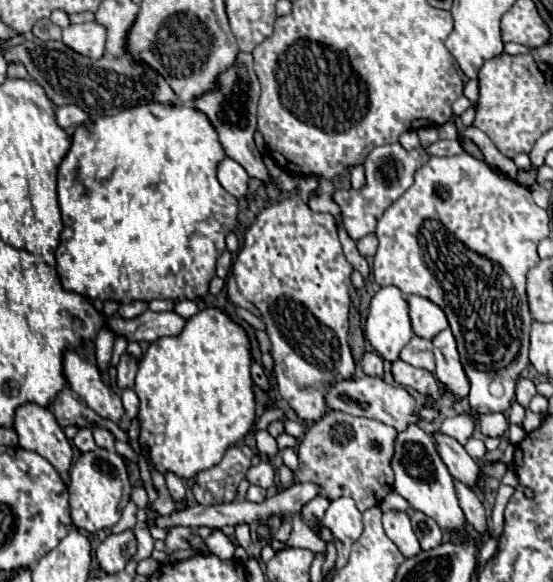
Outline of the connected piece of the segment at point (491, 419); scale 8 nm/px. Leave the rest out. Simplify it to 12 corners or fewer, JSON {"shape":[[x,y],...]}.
{"shape":[[501,412],[479,416],[485,436],[503,436],[509,420]]}

